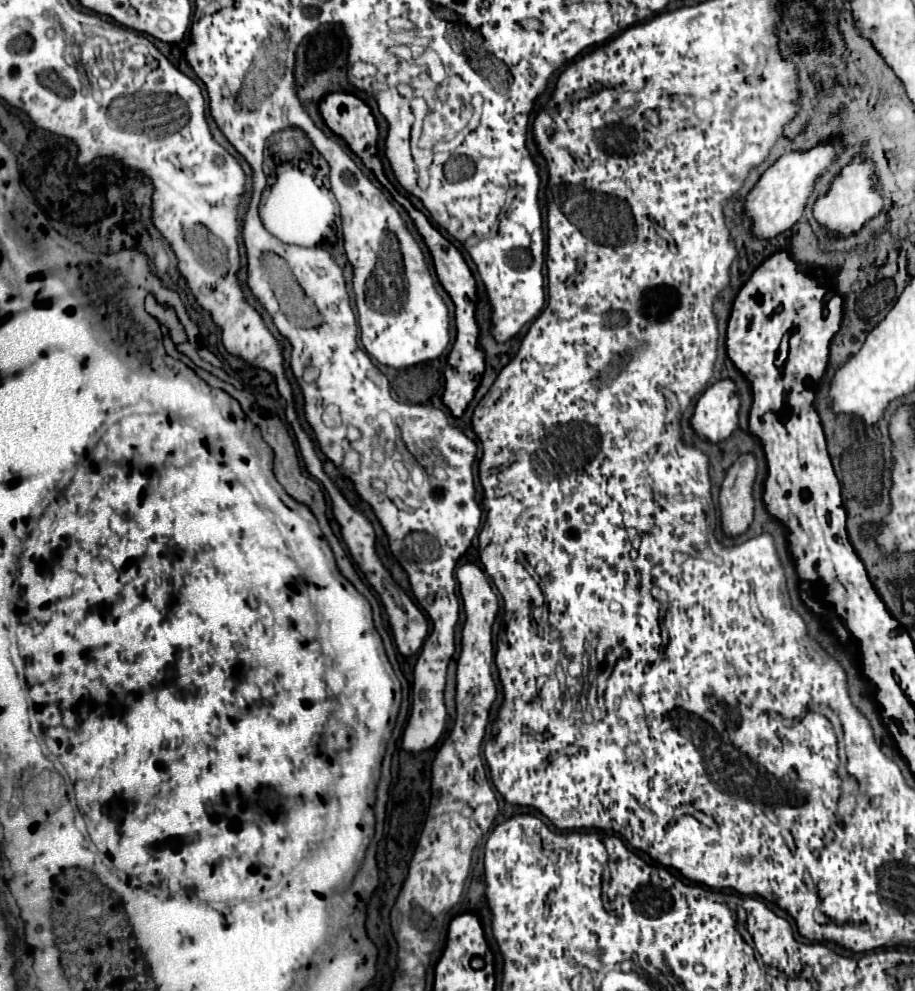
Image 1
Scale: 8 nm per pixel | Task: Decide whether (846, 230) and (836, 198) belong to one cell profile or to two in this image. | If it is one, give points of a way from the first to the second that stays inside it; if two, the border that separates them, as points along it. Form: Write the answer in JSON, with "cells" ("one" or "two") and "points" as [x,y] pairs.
{"cells":"one","points":[[843,215]]}

